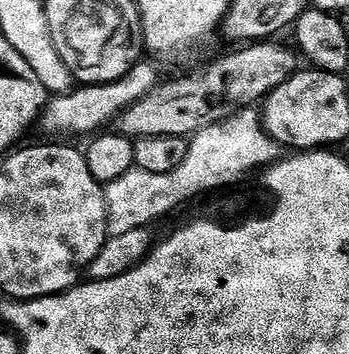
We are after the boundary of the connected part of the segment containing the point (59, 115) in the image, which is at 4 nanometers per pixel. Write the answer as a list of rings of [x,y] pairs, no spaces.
[[[139,62],[128,75],[114,84],[87,84],[75,87],[62,95],[55,95],[41,113],[40,124],[46,128],[55,128],[58,132],[97,133],[107,127],[106,122],[113,115],[114,117],[121,115],[123,109],[150,92],[159,82],[157,66]]]

